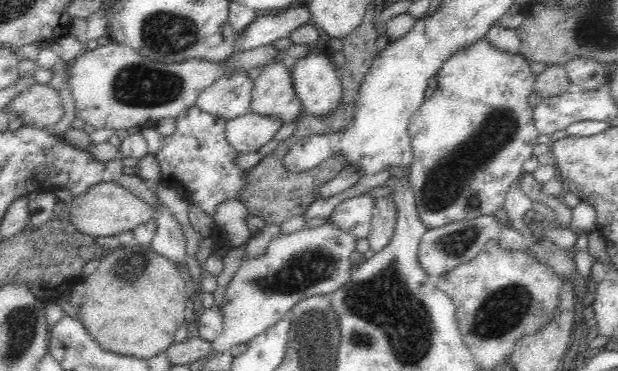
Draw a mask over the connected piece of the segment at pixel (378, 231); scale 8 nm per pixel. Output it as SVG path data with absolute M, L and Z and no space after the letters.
M392 199L375 200L371 229L366 238L375 254L389 245L397 223L397 206Z

